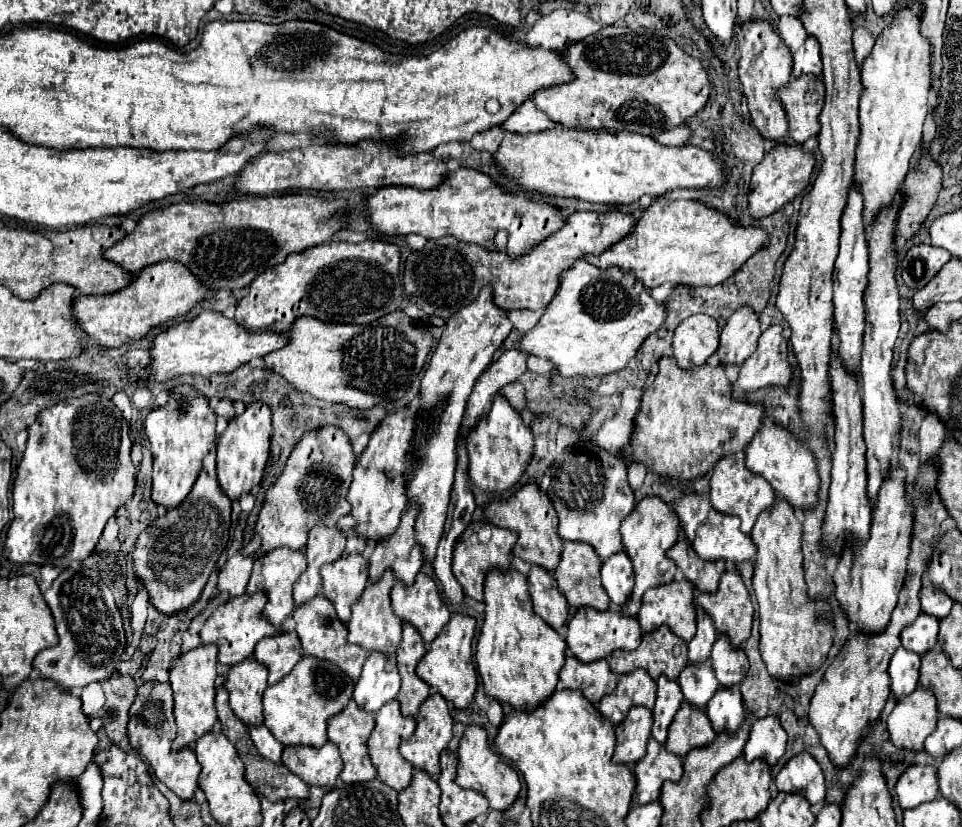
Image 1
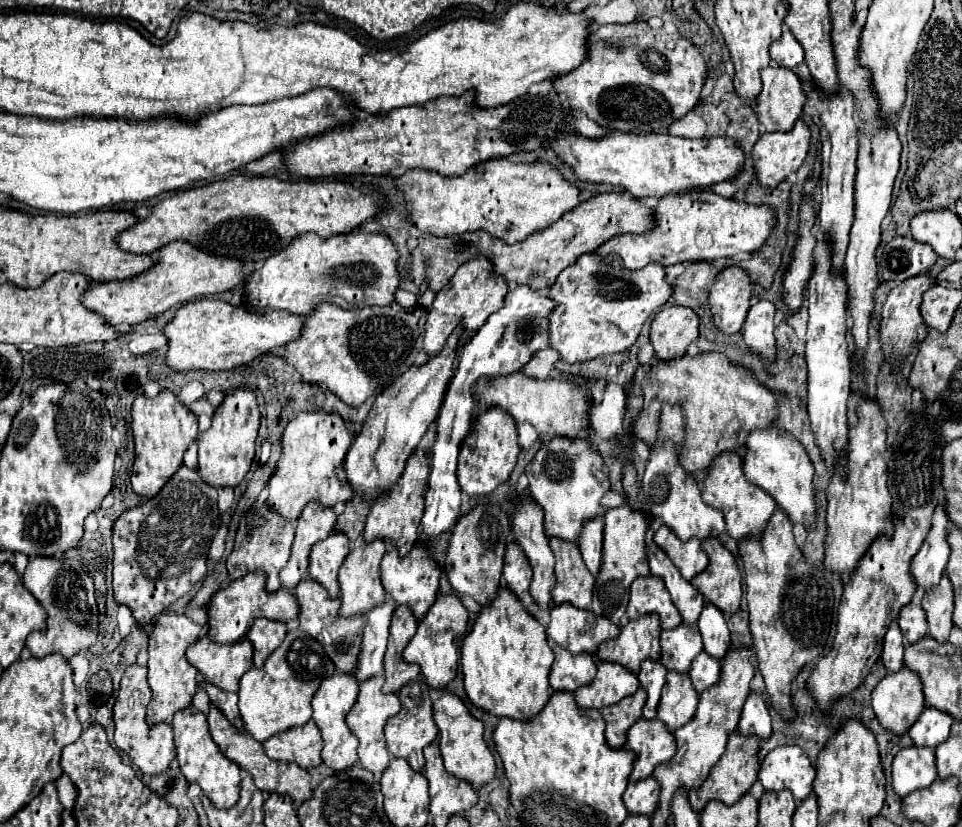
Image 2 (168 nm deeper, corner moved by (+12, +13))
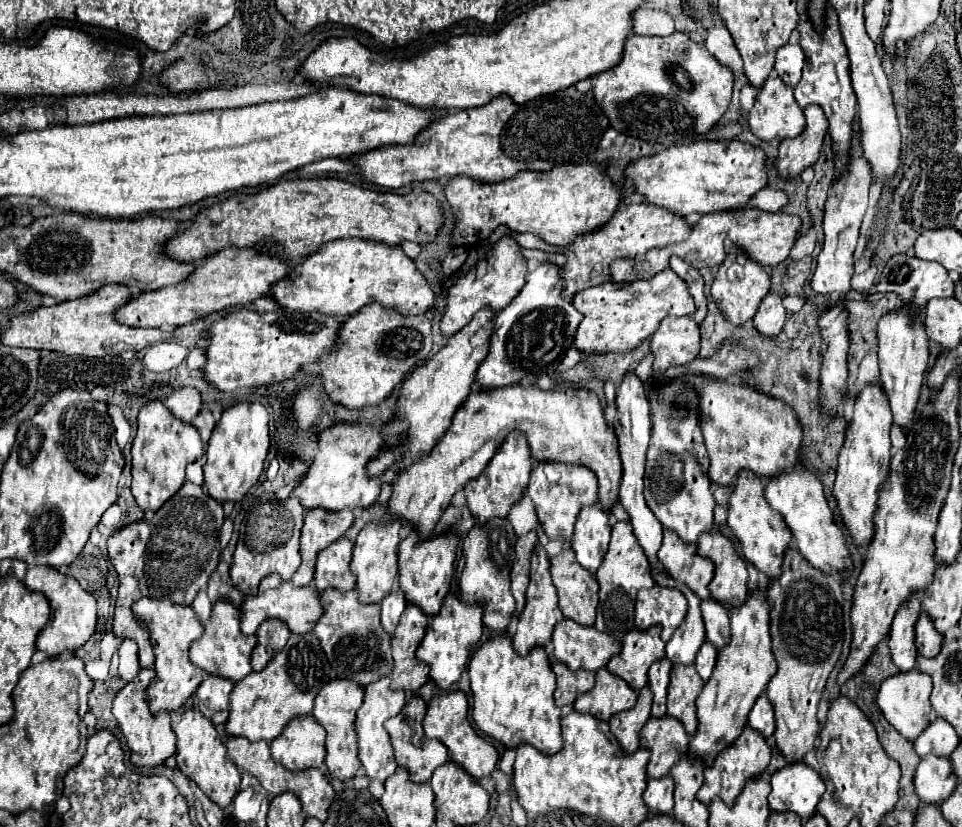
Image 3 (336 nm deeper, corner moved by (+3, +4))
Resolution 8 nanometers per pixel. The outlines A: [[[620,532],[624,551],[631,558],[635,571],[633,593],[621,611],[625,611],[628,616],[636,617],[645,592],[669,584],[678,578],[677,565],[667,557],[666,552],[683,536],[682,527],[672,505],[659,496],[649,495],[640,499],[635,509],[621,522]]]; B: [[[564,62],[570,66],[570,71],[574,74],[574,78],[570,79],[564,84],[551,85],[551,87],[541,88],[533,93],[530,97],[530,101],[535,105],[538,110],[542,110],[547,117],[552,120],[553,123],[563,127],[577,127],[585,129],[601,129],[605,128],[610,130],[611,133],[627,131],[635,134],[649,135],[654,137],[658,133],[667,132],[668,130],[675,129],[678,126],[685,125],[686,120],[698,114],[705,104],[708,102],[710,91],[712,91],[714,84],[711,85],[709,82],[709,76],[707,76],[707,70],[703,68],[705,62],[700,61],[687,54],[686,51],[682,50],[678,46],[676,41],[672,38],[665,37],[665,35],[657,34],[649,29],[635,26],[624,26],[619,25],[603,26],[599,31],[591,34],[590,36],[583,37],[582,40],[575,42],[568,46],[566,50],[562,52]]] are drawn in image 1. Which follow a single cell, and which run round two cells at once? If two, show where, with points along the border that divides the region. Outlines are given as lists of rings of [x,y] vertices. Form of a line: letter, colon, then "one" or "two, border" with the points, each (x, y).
A: one
B: one

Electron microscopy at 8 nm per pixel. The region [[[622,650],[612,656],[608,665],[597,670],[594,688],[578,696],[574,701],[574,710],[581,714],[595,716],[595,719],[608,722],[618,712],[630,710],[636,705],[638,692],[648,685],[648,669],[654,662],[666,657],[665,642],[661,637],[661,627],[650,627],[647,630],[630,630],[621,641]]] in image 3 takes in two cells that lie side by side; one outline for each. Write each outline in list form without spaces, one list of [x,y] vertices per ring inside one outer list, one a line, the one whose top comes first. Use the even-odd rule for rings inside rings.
[[[661,627],[630,630],[621,643],[622,650],[612,656],[605,667],[639,692],[648,685],[650,666],[666,657]]]
[[[606,667],[596,672],[594,688],[578,696],[574,701],[574,710],[581,714],[595,716],[595,719],[608,722],[618,712],[630,710],[636,705],[638,692],[612,674]]]

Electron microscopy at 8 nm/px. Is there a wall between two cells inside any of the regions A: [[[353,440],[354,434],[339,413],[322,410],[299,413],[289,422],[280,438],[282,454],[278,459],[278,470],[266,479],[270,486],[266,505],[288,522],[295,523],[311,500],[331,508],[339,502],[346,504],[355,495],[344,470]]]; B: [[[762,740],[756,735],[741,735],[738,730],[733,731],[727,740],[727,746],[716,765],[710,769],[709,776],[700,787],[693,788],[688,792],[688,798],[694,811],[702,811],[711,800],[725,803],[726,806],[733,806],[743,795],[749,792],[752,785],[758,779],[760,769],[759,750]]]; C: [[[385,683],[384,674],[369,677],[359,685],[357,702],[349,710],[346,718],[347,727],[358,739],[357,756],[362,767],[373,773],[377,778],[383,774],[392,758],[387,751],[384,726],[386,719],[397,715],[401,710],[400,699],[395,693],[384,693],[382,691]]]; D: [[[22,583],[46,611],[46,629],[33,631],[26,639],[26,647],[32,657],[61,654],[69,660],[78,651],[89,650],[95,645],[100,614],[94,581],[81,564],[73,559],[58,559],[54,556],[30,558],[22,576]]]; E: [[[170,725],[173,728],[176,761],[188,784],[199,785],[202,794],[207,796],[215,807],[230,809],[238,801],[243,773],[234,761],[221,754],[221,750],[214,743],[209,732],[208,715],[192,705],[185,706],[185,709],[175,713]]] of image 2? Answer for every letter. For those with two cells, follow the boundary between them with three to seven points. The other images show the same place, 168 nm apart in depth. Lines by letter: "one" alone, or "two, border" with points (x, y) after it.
A: one
B: one
C: one
D: one
E: one

